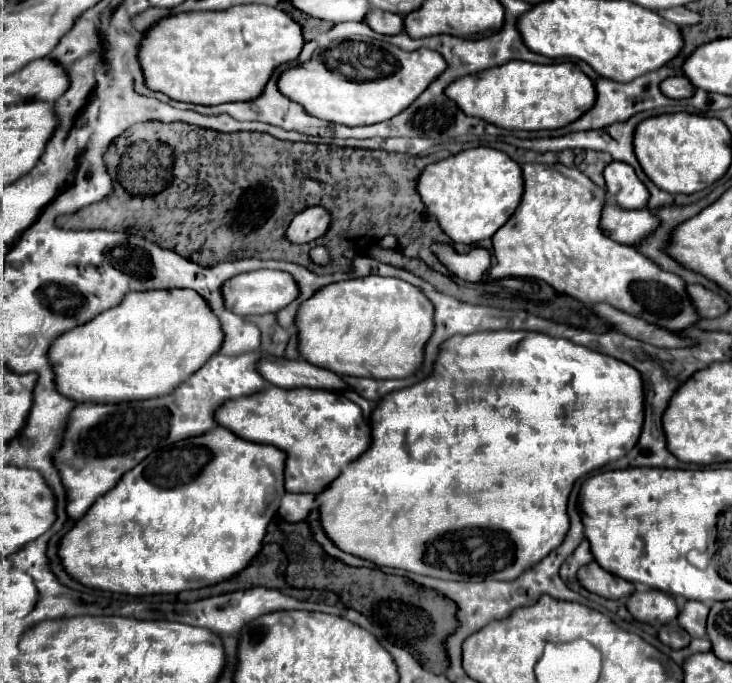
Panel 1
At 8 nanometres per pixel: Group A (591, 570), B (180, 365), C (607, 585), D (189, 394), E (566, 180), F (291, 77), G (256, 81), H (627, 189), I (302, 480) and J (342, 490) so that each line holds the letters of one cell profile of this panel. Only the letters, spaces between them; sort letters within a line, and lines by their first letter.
A C
B
D
E
F
G
H
I
J

